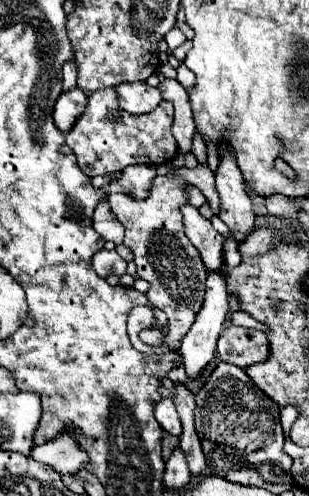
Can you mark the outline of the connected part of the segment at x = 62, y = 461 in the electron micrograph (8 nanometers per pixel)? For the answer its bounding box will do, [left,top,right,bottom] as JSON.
[30,434,88,476]

